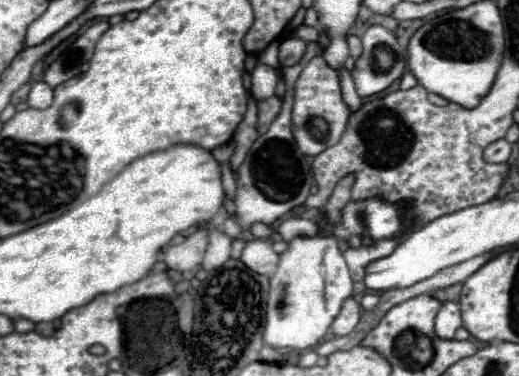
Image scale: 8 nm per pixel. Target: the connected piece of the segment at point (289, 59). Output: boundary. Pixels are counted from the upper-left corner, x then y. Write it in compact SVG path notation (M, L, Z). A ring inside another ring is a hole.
M288 37L280 43L280 53L278 53L278 59L280 59L280 65L282 67L292 67L296 65L302 55L306 51L306 41L302 39L294 39L294 37Z

